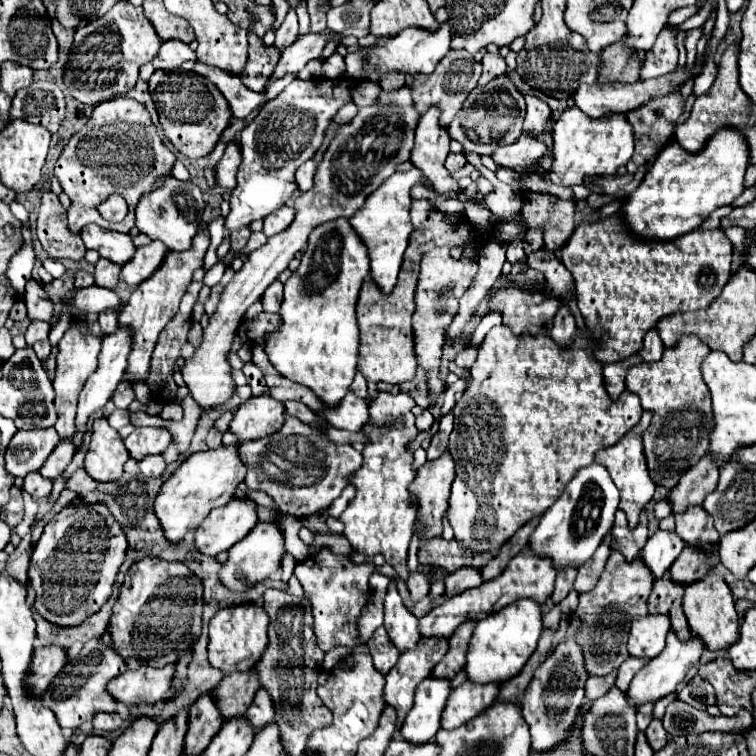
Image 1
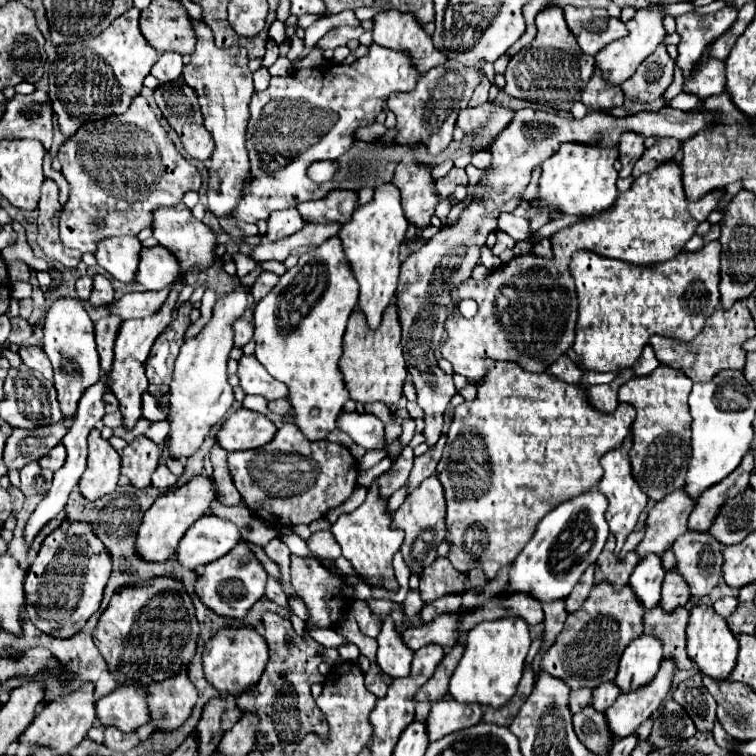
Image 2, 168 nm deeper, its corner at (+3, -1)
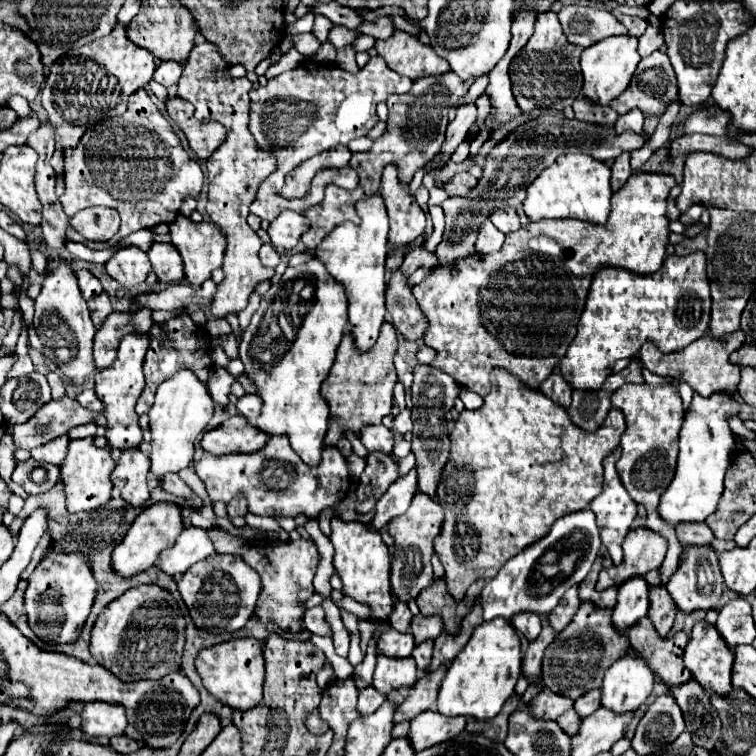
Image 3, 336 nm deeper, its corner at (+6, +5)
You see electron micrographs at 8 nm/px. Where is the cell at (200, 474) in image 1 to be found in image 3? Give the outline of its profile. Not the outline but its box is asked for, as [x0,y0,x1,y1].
[112,503,184,577]

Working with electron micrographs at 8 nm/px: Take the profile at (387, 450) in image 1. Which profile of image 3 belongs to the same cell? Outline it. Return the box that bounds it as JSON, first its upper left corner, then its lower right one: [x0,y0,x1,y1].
[330,517,392,621]

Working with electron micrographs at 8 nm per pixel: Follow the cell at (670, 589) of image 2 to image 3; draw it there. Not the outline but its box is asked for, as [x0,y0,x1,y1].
[648,585,678,637]

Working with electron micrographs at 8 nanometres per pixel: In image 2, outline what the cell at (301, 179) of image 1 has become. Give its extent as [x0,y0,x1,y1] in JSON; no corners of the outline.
[307,161,339,183]

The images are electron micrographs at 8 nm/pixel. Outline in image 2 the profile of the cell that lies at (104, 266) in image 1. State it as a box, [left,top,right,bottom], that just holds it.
[89,275,113,307]

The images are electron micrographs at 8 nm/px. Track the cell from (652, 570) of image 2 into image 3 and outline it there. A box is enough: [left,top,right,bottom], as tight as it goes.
[612,577,650,629]

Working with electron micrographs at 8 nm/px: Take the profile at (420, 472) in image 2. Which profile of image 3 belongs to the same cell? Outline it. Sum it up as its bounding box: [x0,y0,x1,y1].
[370,467,418,529]

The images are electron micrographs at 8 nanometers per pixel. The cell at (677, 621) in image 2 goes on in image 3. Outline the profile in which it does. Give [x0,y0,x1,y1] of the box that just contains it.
[628,617,692,685]

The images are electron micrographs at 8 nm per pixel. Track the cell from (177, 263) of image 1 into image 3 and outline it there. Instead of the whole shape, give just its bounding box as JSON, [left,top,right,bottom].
[96,333,150,449]

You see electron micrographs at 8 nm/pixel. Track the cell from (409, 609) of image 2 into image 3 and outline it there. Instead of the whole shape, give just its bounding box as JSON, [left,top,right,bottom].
[390,601,412,633]

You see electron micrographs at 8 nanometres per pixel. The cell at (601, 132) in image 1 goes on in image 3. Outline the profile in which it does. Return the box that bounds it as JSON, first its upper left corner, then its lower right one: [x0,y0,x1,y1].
[524,153,610,223]

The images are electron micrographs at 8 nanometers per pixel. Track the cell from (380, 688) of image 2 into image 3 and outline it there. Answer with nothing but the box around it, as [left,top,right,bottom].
[358,687,386,715]

